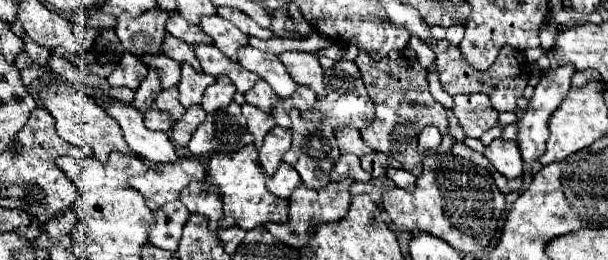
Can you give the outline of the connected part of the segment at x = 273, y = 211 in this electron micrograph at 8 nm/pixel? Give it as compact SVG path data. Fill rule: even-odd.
M246 145L236 153L220 153L214 151L210 161L208 161L208 175L206 183L220 187L220 195L224 201L224 217L220 221L220 227L232 227L238 225L246 231L264 225L268 221L284 223L288 219L288 201L276 195L270 195L266 189L266 179L268 175L262 171L258 163L258 151L254 145Z

